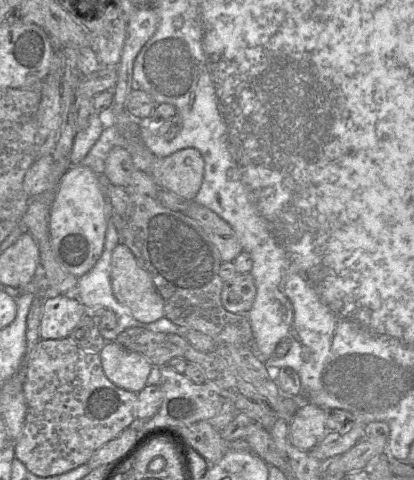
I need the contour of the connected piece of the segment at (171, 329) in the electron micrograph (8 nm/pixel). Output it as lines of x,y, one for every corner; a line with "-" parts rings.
110,203
106,205
106,213
107,213
107,230
105,234
105,241
102,254
96,264
84,275
78,278
77,287
75,290
75,295
78,299
86,306
86,307
105,307
113,310
118,317
118,324
114,329
100,329
100,333
102,337
106,341
114,341
119,333
124,331
130,327
142,327
146,328
153,332
164,332
164,333
174,333
177,335
181,335
181,331
183,328
181,326
176,325
171,320
166,318
165,316
150,323
145,323
138,321
132,314
132,311
127,306
122,305
120,302
117,301
115,298
112,286
111,286
111,276
110,276
110,262
111,262
111,255
112,251
117,244
119,244
119,236
118,231
113,222
111,221
111,210
110,210

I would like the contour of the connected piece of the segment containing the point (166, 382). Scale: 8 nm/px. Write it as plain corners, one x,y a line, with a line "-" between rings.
169,365
161,366
160,371
159,385
164,394
163,402
153,417
143,420
134,419
130,426
138,431
138,435
144,430
158,425
181,427
199,421
208,421
221,410
225,399
216,391
216,387
212,384
207,382
195,383

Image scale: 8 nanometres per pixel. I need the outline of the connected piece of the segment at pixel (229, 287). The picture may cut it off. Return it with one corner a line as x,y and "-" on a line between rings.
251,273
238,274
225,281
221,302
224,308
234,314
248,314
257,294
254,277

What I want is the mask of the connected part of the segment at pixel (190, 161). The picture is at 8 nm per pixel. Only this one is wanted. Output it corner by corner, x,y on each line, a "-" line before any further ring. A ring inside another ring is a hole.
127,111
115,112
114,125
118,126
126,138
124,148
130,153
135,169
149,174
161,189
173,192
187,200
193,200
202,184
204,174
204,159
195,148
184,148
166,157
155,156
142,143
139,137
139,120

